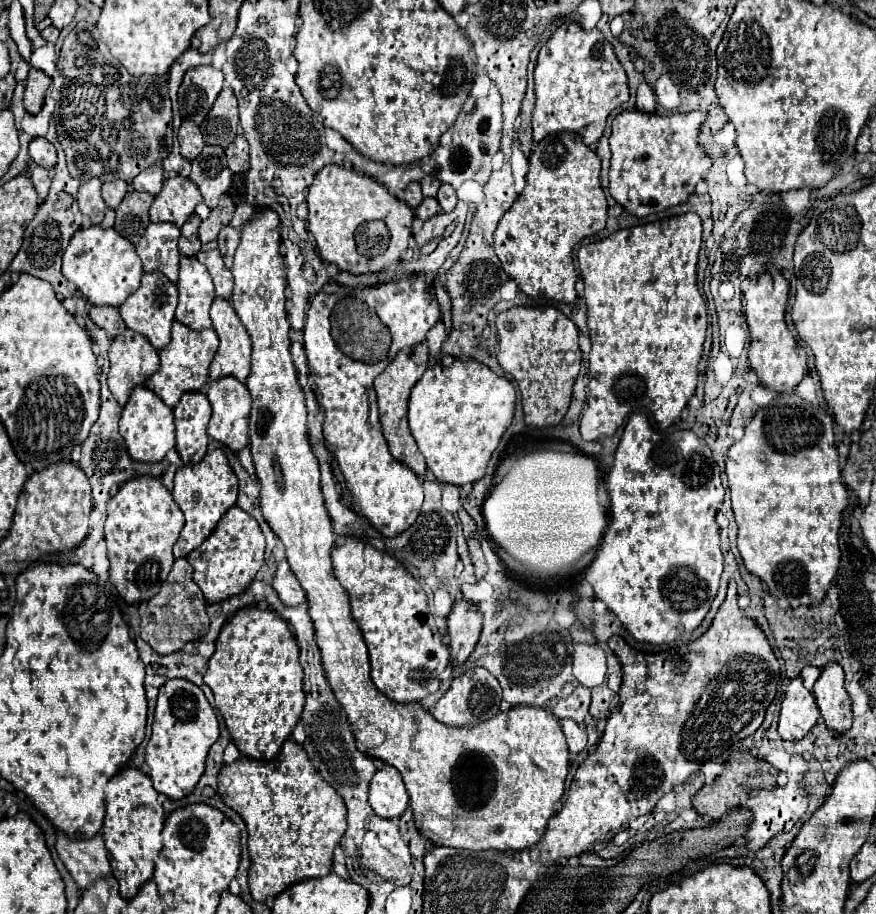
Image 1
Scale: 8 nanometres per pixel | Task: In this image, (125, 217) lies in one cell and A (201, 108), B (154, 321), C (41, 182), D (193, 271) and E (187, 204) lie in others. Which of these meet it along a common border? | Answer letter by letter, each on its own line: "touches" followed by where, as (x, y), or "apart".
A: apart
B: apart
C: apart
D: apart
E: touches (148, 210)

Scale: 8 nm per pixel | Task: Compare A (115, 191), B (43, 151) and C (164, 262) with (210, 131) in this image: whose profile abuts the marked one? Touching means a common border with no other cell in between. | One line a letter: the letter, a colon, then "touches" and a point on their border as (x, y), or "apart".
A: apart
B: apart
C: apart

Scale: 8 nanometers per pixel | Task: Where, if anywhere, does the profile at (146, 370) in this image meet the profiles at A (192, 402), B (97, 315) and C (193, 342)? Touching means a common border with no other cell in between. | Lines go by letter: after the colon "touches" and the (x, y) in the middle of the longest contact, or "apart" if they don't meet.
A: apart
B: touches (119, 334)
C: touches (157, 368)

